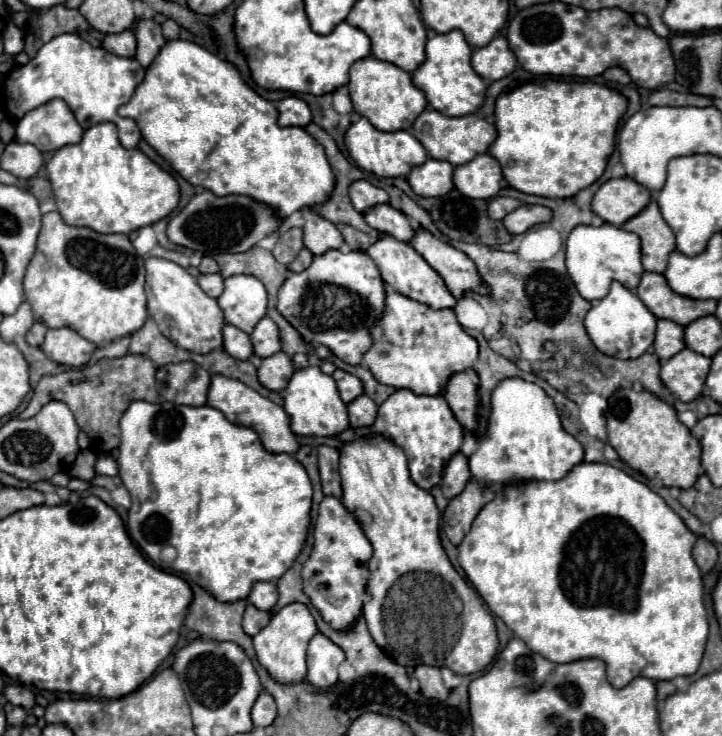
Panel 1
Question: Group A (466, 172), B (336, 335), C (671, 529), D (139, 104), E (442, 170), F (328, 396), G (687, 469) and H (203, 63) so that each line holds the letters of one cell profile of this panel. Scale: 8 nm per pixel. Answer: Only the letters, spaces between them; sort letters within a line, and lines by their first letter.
A
B
C
D H
E
F
G

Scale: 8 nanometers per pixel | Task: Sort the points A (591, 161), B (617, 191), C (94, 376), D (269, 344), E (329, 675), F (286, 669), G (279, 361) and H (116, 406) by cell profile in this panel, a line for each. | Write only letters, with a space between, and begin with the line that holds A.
A
B
C H
D
E
F
G

